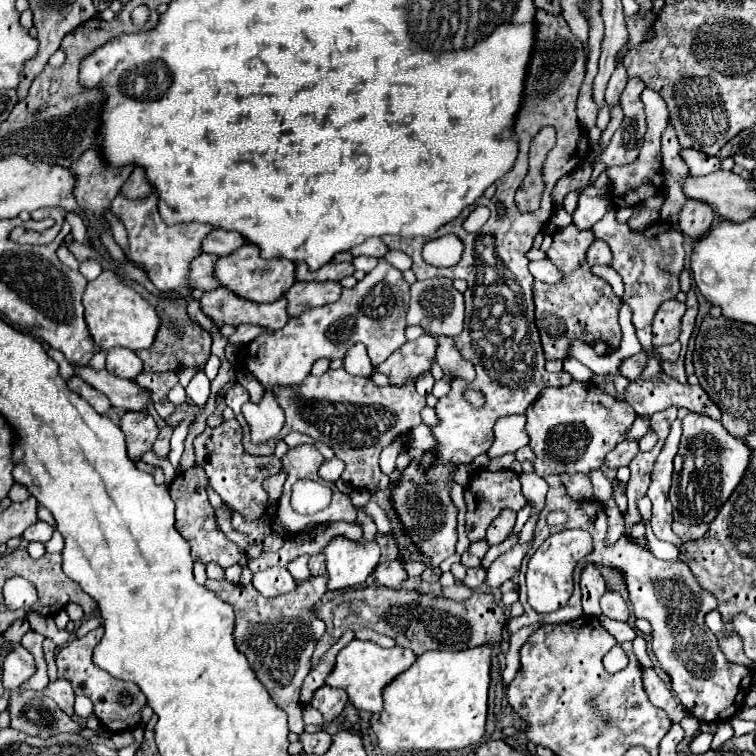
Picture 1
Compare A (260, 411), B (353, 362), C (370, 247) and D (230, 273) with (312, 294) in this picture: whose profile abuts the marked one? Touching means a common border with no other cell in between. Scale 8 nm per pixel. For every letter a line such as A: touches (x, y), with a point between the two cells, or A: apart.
A: touches (320, 306)
B: apart
C: apart
D: touches (290, 287)

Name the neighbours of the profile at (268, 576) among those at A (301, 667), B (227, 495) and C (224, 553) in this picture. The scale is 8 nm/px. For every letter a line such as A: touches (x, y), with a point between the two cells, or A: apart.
A: touches (274, 596)
B: apart
C: apart

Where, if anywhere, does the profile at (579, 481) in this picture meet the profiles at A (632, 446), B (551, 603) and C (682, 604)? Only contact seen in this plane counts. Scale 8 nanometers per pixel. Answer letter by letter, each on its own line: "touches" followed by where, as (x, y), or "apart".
A: apart
B: apart
C: touches (568, 494)

